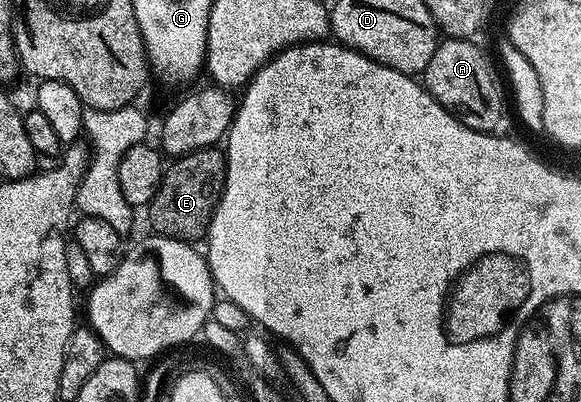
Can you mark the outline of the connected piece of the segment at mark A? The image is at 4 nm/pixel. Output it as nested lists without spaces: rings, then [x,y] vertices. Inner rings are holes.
[[[472,39],[441,40],[424,69],[422,84],[446,112],[453,113],[466,127],[486,133],[495,130],[504,117],[506,85],[497,62],[492,62],[476,43]]]

